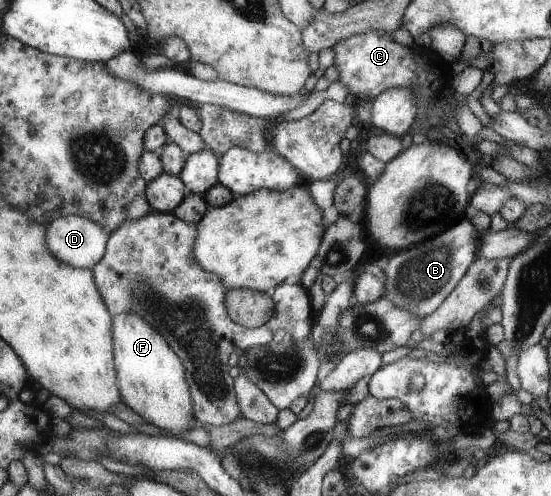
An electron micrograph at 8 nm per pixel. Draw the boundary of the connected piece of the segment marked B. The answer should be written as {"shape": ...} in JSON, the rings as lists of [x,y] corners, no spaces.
{"shape":[[[469,218],[461,220],[448,231],[417,244],[415,248],[401,250],[389,258],[385,268],[385,296],[394,306],[405,308],[417,318],[425,319],[439,308],[439,304],[453,292],[459,280],[465,276],[469,266],[477,259],[479,230]]]}

